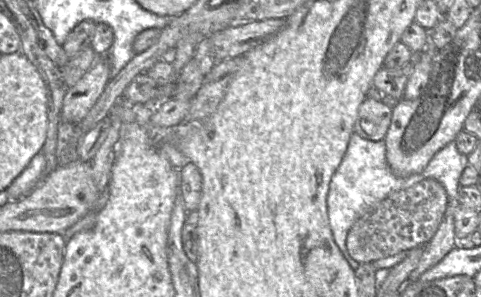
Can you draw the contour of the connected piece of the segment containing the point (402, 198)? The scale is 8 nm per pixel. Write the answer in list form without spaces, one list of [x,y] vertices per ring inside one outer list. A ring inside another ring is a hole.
[[[433,178],[392,193],[370,208],[350,228],[346,238],[349,255],[360,264],[372,263],[401,251],[424,247],[435,235],[448,201],[445,188]]]

